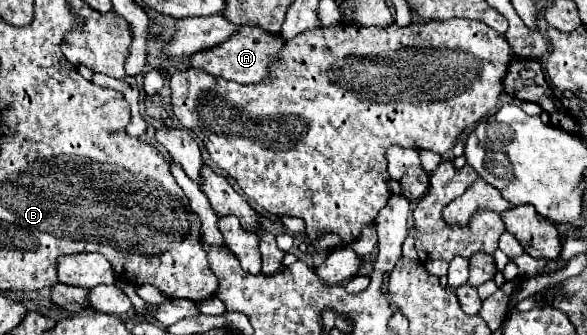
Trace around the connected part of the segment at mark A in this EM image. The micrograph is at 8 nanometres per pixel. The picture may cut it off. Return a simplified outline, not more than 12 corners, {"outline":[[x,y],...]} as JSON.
{"outline":[[240,26],[222,46],[194,54],[192,68],[240,84],[268,76],[278,34]]}

